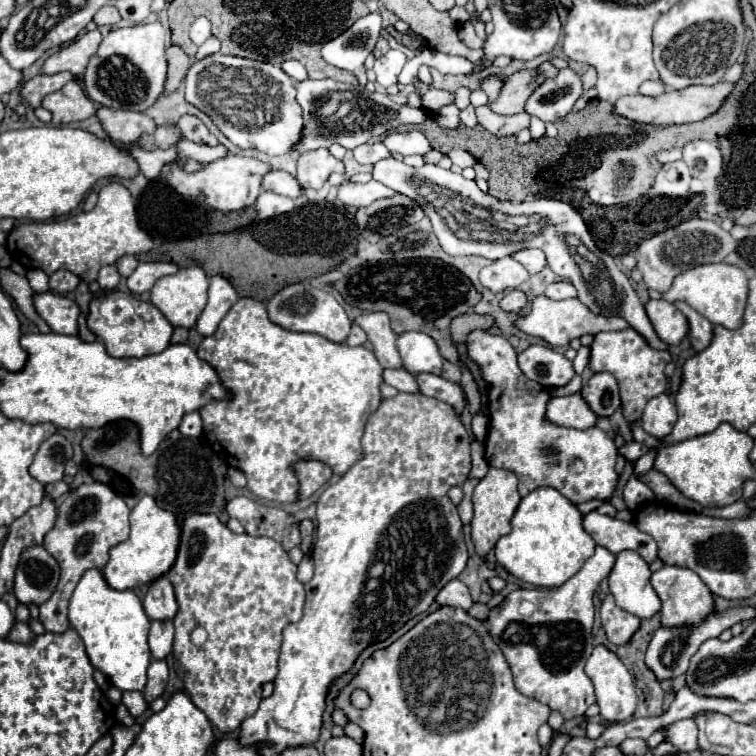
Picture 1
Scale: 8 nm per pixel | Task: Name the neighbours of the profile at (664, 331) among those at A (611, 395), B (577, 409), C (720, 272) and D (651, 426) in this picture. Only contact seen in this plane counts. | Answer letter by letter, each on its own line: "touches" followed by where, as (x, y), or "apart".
A: apart
B: apart
C: touches (668, 301)
D: apart

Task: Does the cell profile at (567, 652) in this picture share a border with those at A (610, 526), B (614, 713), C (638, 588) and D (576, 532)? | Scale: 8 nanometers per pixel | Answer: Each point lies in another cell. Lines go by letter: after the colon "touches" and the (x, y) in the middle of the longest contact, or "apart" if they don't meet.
A: touches (606, 548)
B: touches (588, 676)
C: touches (612, 566)
D: touches (567, 579)

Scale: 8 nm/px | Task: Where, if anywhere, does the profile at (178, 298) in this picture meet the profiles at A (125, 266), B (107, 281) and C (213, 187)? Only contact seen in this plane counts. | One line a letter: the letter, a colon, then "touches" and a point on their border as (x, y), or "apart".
A: apart
B: apart
C: apart

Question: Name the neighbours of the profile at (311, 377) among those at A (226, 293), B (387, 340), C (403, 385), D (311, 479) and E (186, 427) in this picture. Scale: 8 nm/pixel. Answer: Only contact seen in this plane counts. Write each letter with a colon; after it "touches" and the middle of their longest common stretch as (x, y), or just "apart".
A: touches (222, 318)
B: touches (376, 357)
C: touches (382, 376)
D: touches (310, 459)
E: touches (202, 424)

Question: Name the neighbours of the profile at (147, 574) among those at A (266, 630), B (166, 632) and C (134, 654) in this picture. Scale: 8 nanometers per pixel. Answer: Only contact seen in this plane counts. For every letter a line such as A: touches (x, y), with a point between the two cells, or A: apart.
A: touches (178, 548)
B: apart
C: touches (113, 587)

